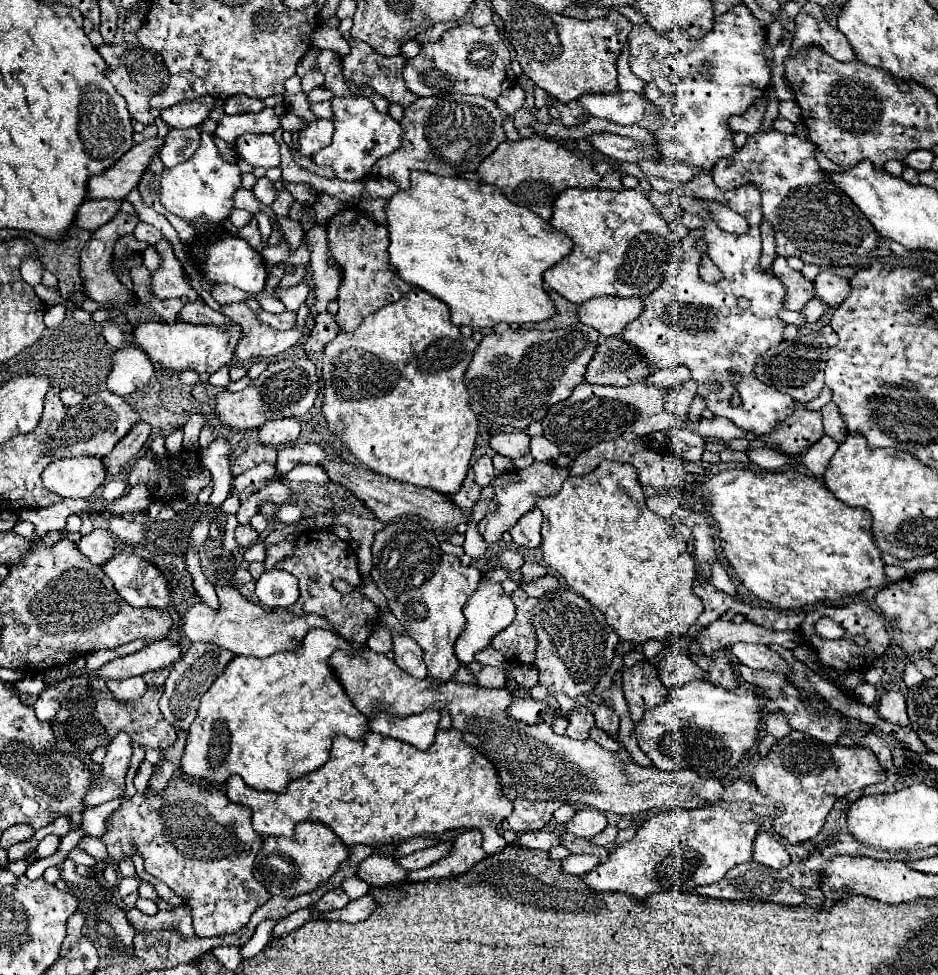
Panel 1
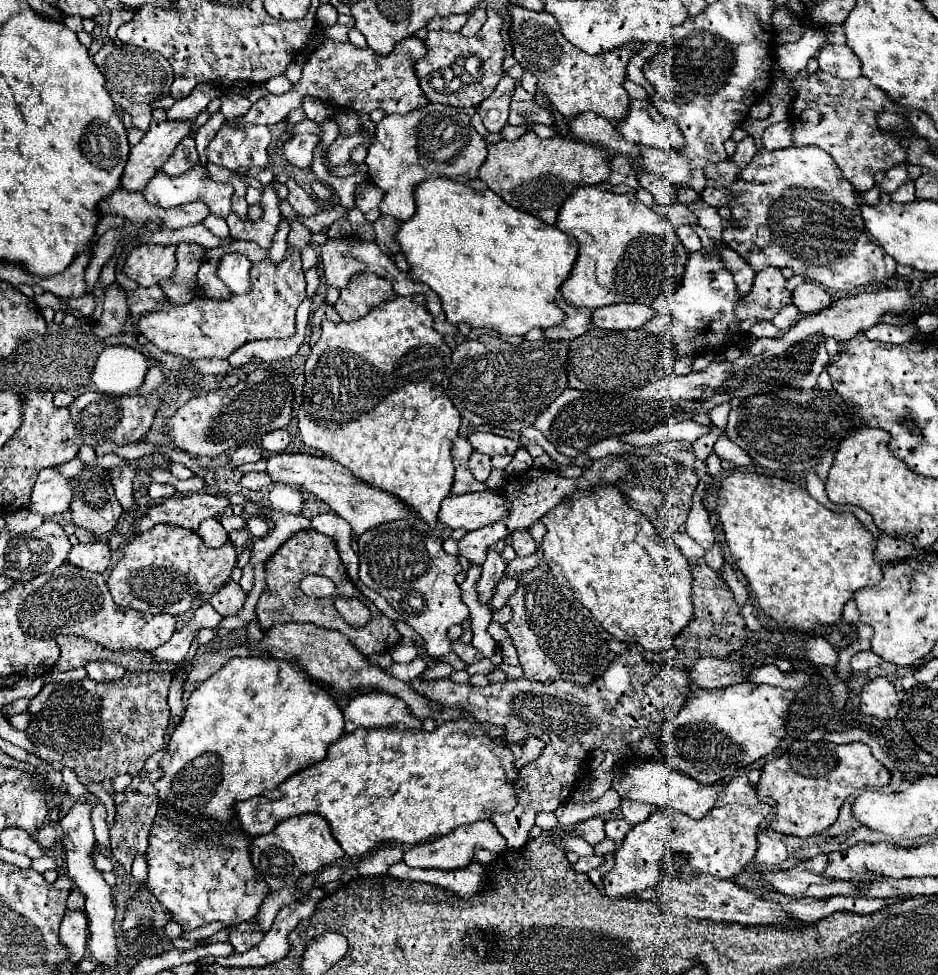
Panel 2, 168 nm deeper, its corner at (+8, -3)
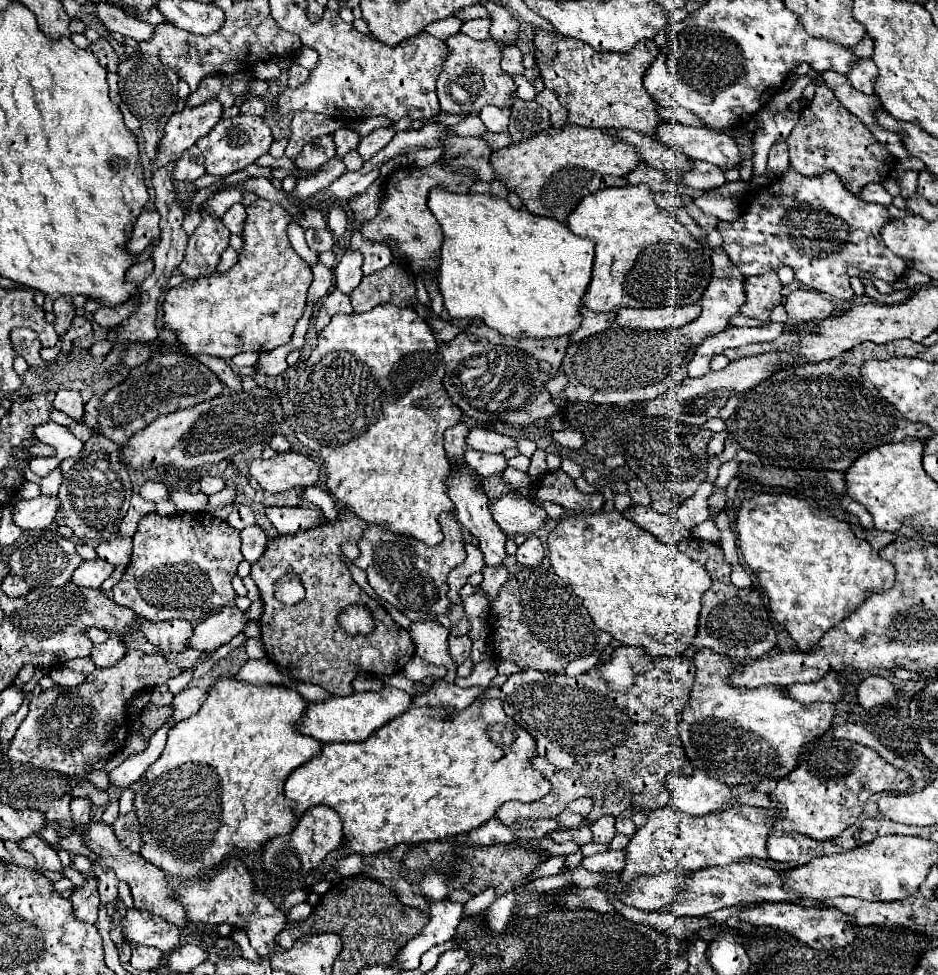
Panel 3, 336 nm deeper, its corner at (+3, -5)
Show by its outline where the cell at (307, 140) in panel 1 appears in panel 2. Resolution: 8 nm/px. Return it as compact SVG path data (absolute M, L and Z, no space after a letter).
M294 135L284 145L284 157L300 169L310 169L314 159L314 147L318 143L320 143L320 137L316 135Z

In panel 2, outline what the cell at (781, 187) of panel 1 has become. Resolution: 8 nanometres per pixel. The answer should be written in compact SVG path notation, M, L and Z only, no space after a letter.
M808 145L808 147L788 147L788 149L780 149L780 151L758 151L758 155L742 169L740 177L730 185L730 187L722 187L722 189L712 189L712 187L706 187L702 191L702 199L708 203L708 205L730 205L732 209L732 215L730 215L730 221L736 221L738 225L736 227L726 227L722 237L724 237L724 243L730 247L730 249L736 249L736 253L740 253L748 263L752 263L752 269L754 271L762 271L764 267L790 267L796 275L804 275L808 277L810 281L826 287L826 289L832 289L832 291L850 291L854 287L860 287L860 285L868 285L868 283L882 283L888 279L886 275L886 261L884 261L884 249L874 241L874 237L868 233L864 221L860 217L854 217L852 215L852 203L862 203L858 199L858 193L852 191L852 185L842 177L838 165L832 161L832 157L828 157L828 153L824 153L820 147L814 147L814 145Z

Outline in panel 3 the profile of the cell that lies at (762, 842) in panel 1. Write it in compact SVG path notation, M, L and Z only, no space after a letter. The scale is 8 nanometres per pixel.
M771 835L767 841L767 853L769 859L789 863L797 861L799 857L799 845L791 835Z

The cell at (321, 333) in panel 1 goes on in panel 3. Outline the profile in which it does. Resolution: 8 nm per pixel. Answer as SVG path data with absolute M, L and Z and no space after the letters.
M335 289L321 303L321 309L319 309L319 315L317 315L317 331L321 331L331 321L331 317L335 313L351 313L351 311L353 311L353 307L349 303L349 297Z

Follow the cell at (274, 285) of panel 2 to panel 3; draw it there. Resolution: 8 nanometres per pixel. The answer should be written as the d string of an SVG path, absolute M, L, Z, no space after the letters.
M257 199L247 207L247 221L243 229L245 247L239 255L239 261L227 273L215 273L211 277L201 277L191 283L173 287L163 303L163 327L171 329L177 335L179 349L189 355L211 355L221 359L231 359L243 351L273 351L279 345L291 341L295 323L301 319L305 309L307 287L311 285L313 273L311 267L295 253L287 237L289 213L277 203Z

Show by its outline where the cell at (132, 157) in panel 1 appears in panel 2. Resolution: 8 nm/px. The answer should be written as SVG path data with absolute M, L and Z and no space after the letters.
M152 121L144 139L130 149L122 175L122 189L142 191L156 171L160 171L168 161L174 147L192 133L190 121Z

